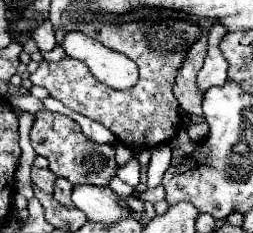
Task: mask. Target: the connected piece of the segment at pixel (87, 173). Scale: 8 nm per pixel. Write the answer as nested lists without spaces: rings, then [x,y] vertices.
[[[40,109],[36,113],[36,121],[30,137],[32,137],[32,147],[36,155],[46,157],[50,163],[50,169],[58,177],[68,179],[72,185],[86,185],[86,183],[108,185],[120,167],[114,159],[114,145],[100,145],[90,141],[80,131],[80,125],[66,115]]]

